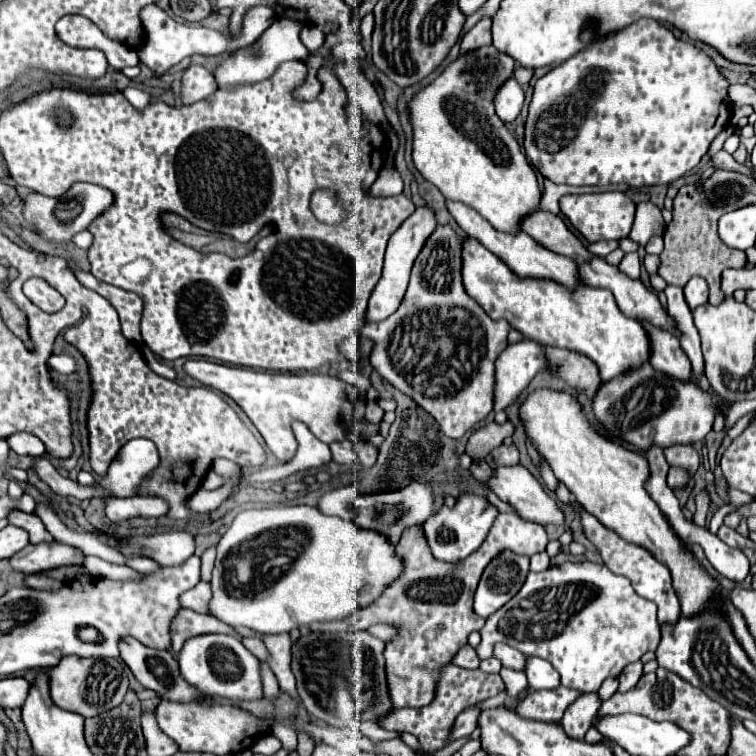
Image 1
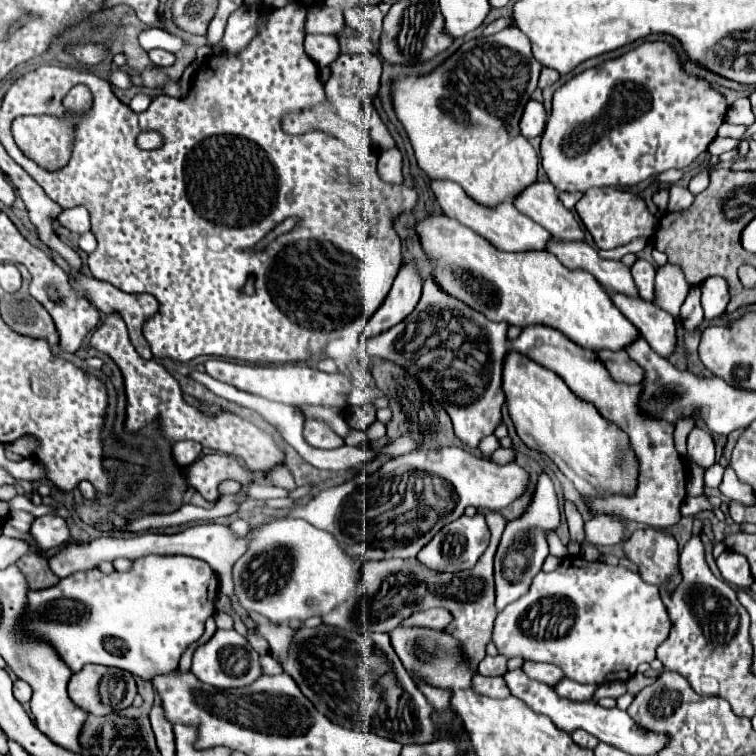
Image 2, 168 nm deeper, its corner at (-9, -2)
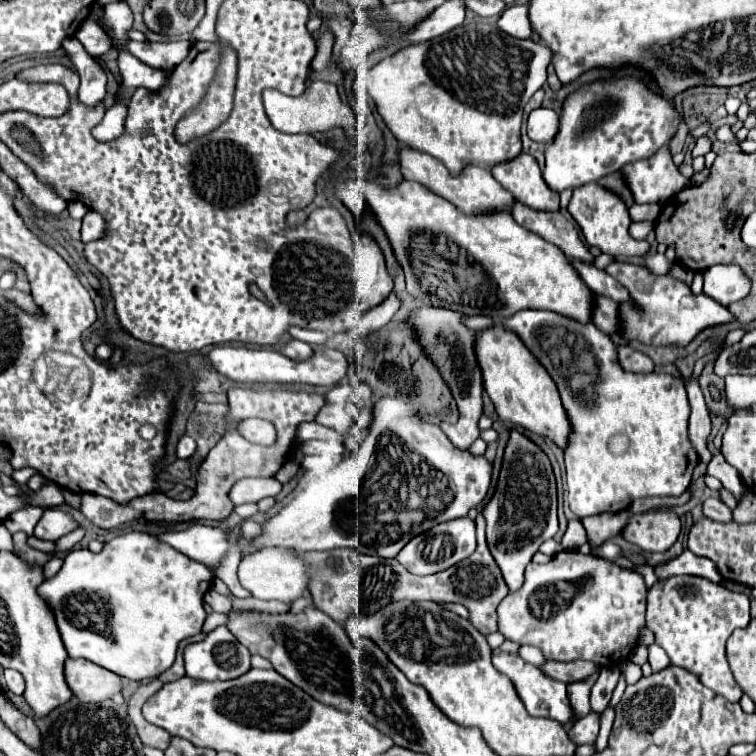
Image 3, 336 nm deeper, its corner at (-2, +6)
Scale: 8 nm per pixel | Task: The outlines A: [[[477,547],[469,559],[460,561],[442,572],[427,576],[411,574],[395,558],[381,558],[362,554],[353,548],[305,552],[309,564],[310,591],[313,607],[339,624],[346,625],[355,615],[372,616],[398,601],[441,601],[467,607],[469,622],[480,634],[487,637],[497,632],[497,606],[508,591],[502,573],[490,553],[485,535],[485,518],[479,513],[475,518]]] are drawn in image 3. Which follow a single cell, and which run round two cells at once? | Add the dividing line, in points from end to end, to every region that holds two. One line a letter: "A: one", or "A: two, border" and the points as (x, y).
A: one

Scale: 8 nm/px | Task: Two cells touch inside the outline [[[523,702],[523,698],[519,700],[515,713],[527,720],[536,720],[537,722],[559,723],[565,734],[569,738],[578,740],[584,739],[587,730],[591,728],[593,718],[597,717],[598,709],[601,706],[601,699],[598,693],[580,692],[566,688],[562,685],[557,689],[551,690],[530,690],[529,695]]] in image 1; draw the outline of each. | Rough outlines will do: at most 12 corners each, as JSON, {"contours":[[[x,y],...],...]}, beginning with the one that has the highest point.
{"contours":[[[560,685],[530,690],[516,715],[560,724],[566,708],[583,692]],[[598,693],[580,694],[560,725],[569,738],[584,739],[597,717]]]}

